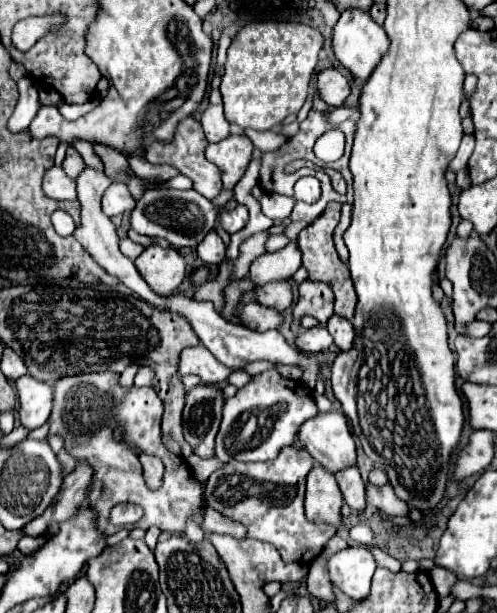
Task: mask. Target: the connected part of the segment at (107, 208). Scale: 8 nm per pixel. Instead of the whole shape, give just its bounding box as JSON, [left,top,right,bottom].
[101,184,136,217]

